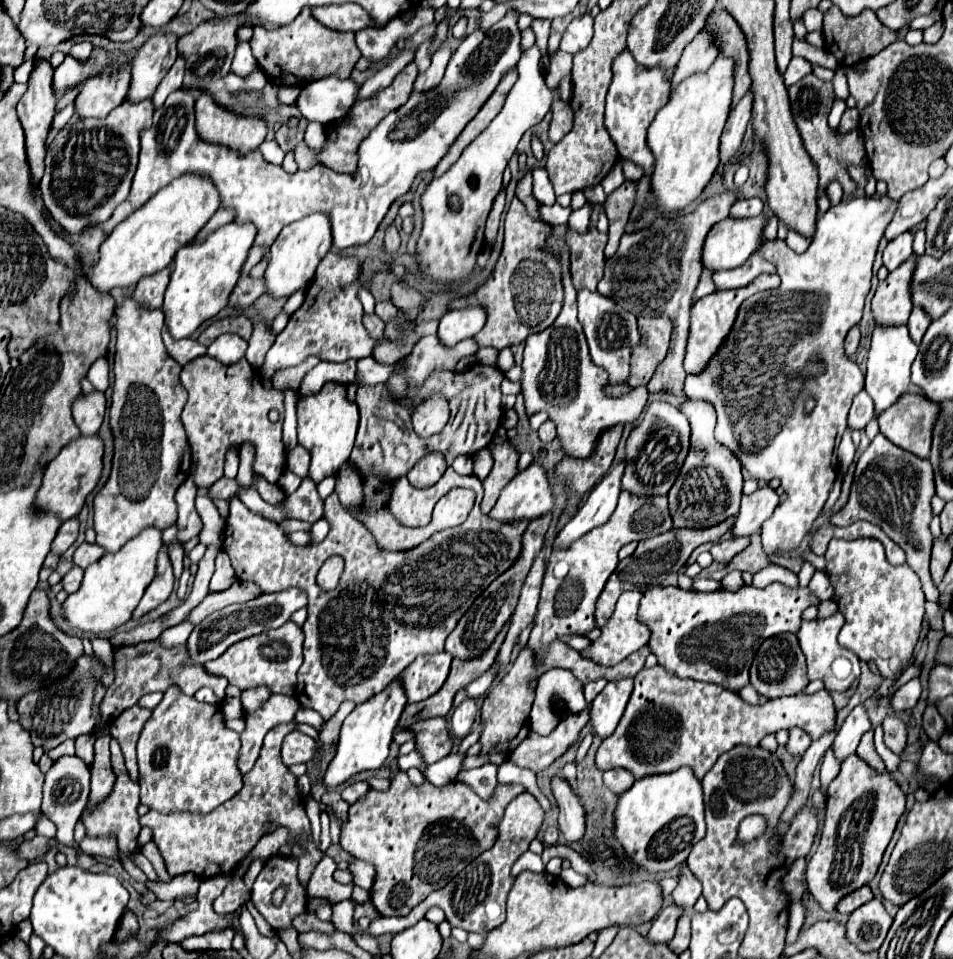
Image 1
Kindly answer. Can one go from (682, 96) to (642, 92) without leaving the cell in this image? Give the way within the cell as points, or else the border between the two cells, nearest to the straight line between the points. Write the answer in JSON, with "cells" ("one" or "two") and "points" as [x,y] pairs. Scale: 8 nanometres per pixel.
{"cells":"two","points":[[653,173],[655,158],[647,143],[647,131],[650,124],[654,121],[658,110],[666,105],[672,90]]}

